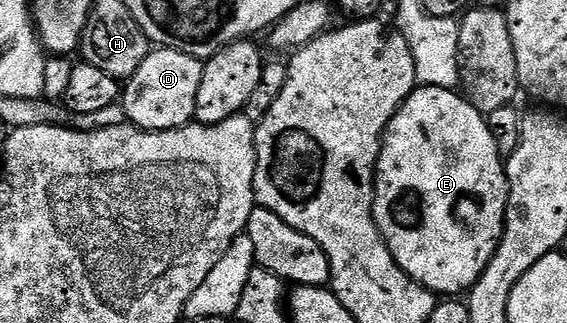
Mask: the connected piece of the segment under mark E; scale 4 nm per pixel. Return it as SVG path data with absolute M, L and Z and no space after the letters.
M416 86L411 96L400 105L399 111L389 121L383 132L383 145L379 148L379 159L375 162L375 224L381 237L387 243L389 253L405 269L413 281L439 297L459 297L470 292L472 285L485 273L493 253L503 236L505 213L507 212L507 169L504 156L499 153L495 134L489 129L485 116L475 108L458 90L450 87Z

